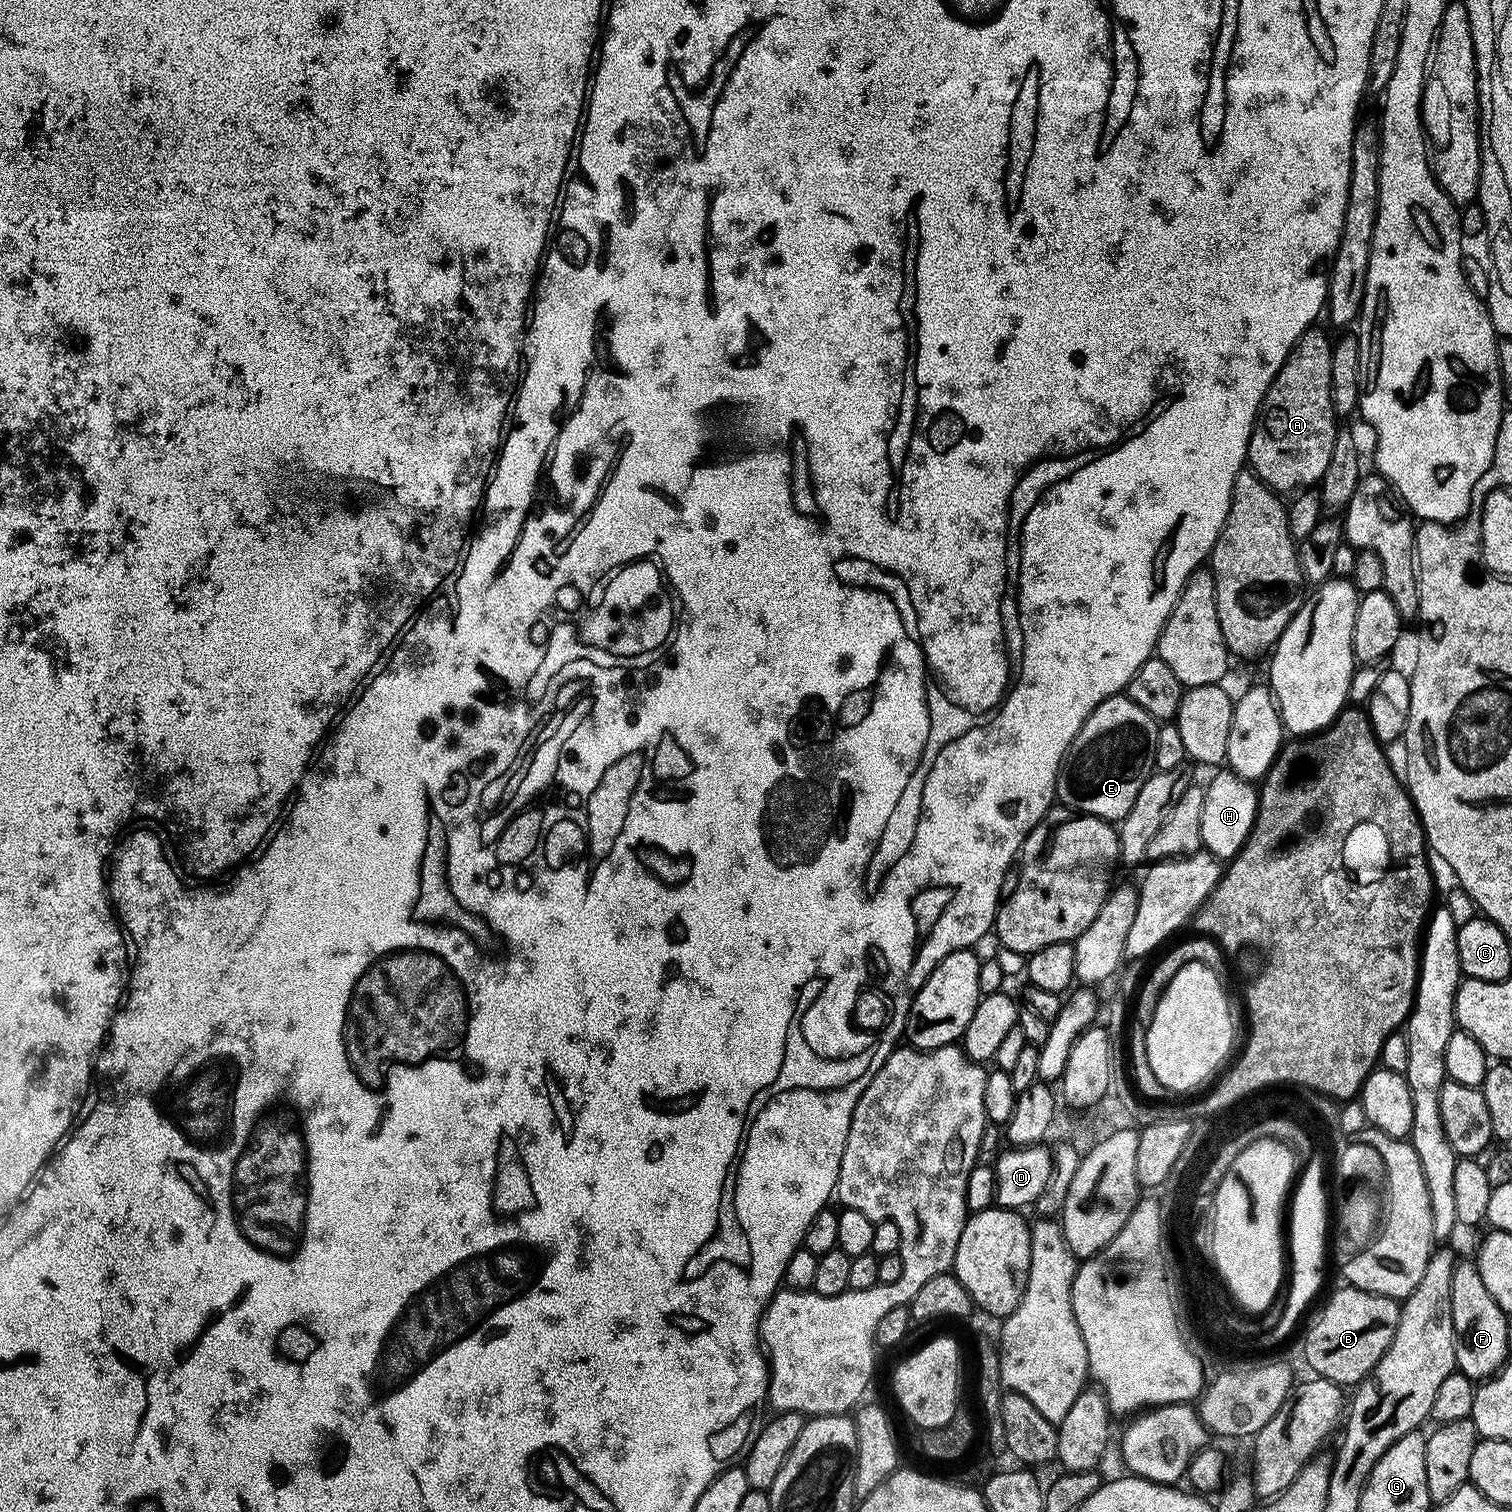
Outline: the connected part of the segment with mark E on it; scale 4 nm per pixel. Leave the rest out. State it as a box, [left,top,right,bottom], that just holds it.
[1056,694,1161,822]

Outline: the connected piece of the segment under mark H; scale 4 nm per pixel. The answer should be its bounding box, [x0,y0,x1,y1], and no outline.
[1202,770,1260,862]

